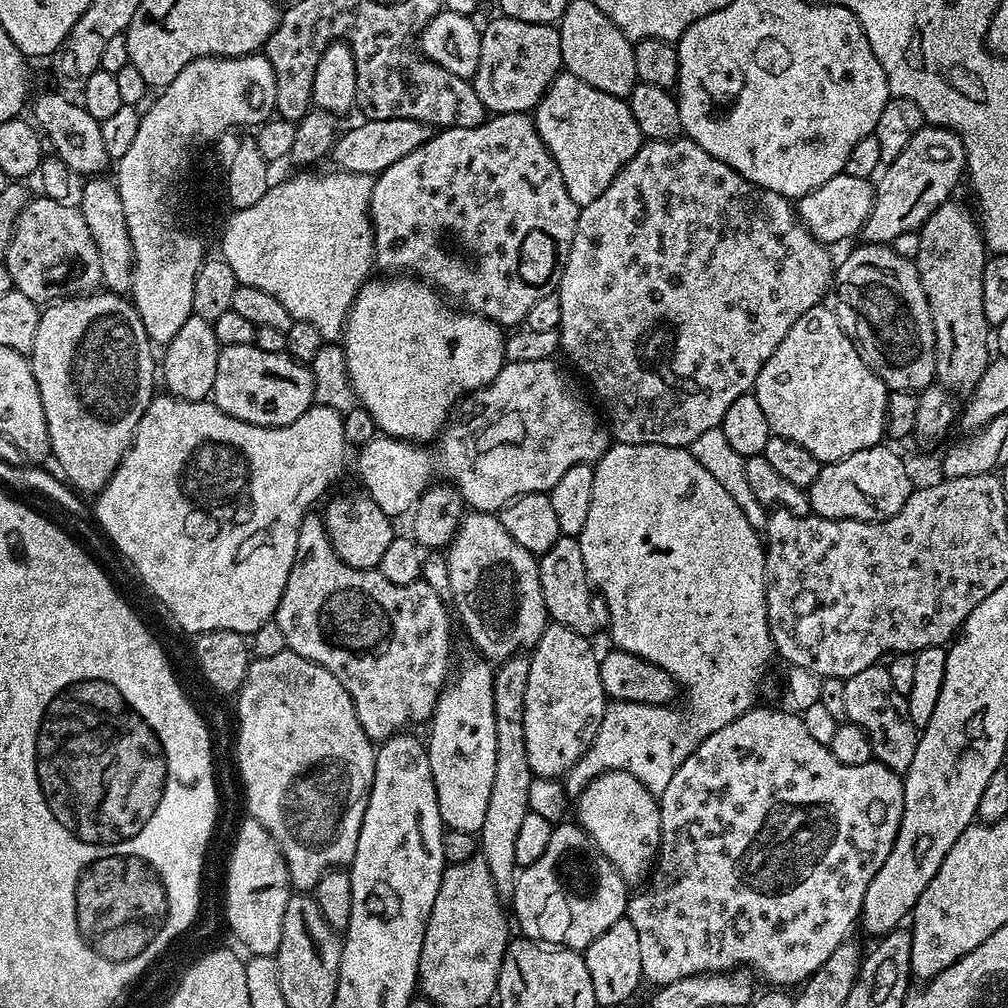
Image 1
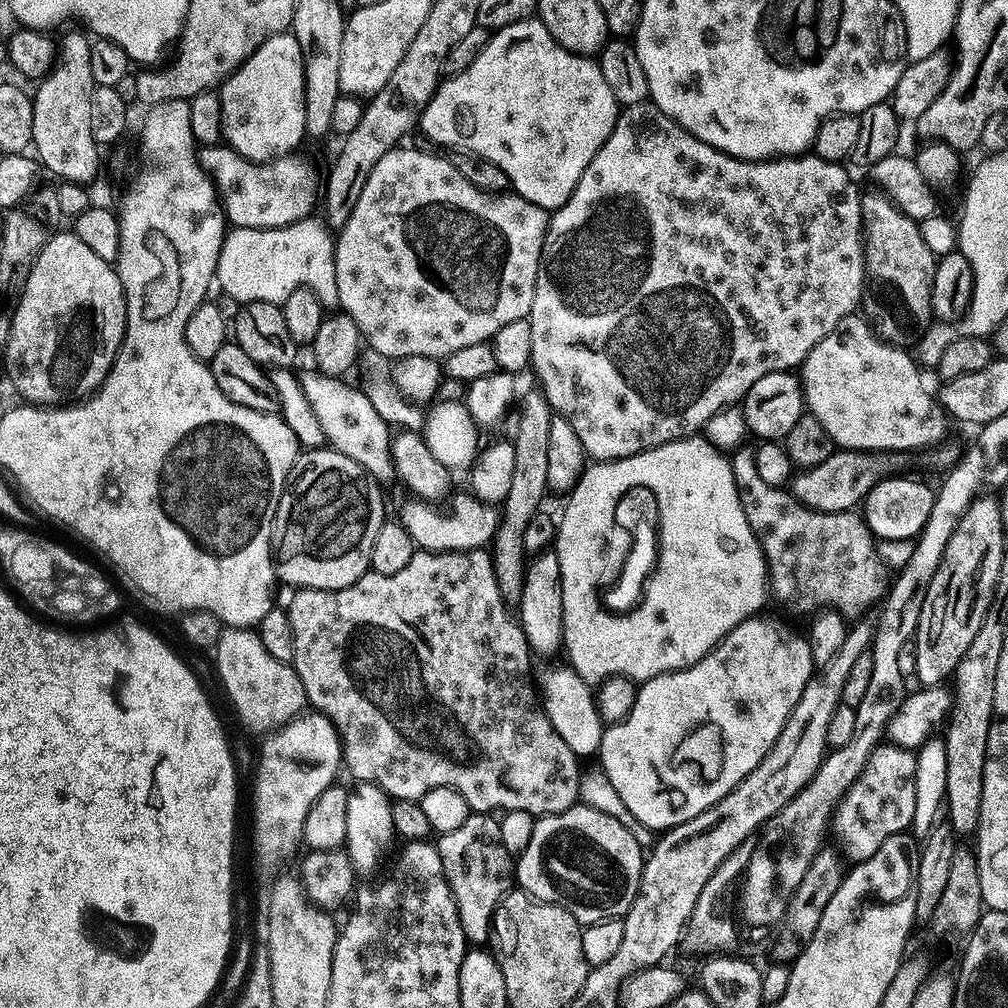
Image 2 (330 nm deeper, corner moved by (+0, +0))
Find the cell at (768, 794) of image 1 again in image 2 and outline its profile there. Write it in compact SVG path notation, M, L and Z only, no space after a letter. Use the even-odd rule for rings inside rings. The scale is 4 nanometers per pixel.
M891 742L881 743L858 774L848 793L841 798L830 821L831 831L836 831L836 840L840 843L839 851L859 862L870 858L886 838L911 829L914 818L914 774L916 752L900 748Z

